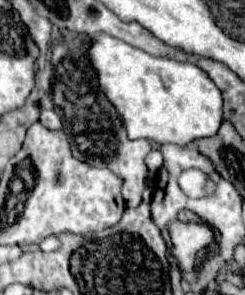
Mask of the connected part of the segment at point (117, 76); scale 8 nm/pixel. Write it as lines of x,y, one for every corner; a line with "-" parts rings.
97,33
87,51
89,63
97,71
101,91
125,121
129,139
149,139
155,143
189,145
199,137
217,133
223,121
223,99
217,85
189,61
153,57
121,39

